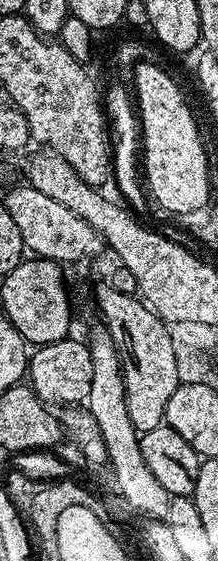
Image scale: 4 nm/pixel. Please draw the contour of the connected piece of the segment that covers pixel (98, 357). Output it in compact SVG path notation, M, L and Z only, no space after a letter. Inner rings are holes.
M105 327L92 330L90 337L88 336L88 344L92 355L92 391L88 391L85 404L100 429L100 435L103 436L104 445L107 447L108 469L114 472L114 481L118 484L118 493L143 518L165 519L168 515L171 496L168 491L164 491L164 487L157 481L156 475L152 475L148 463L144 463L144 455L140 449L140 435L132 423L132 418L128 415L126 388L124 387L124 375L122 374L122 356L119 355L112 335Z

